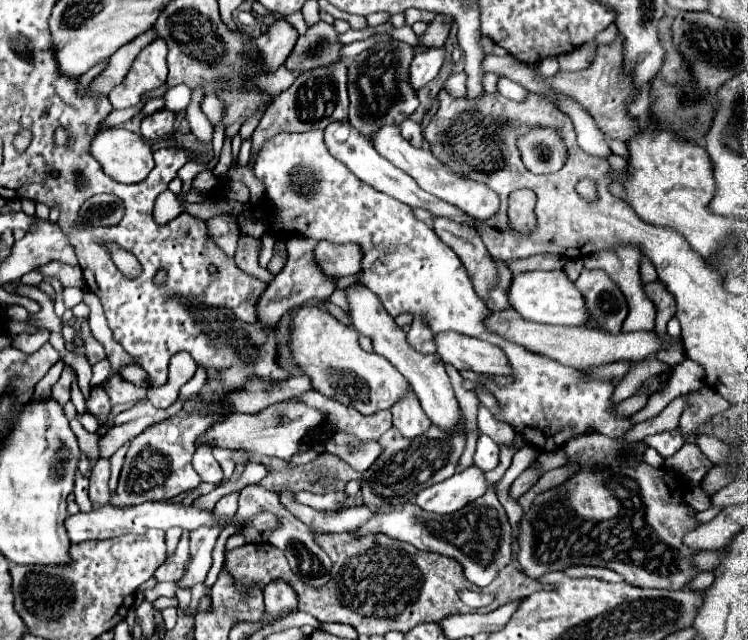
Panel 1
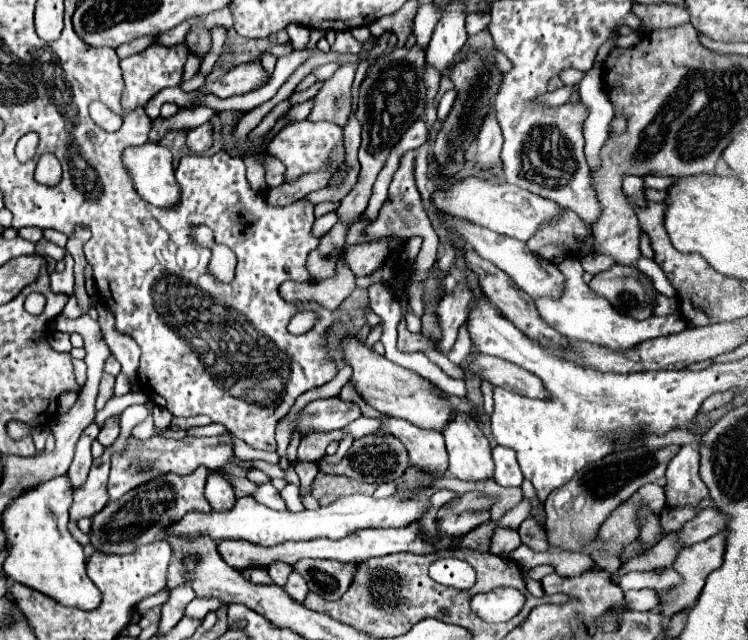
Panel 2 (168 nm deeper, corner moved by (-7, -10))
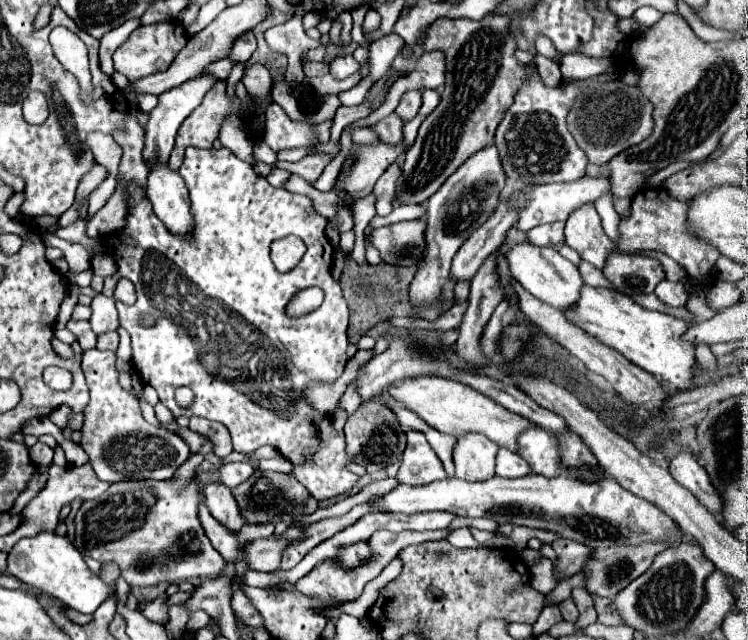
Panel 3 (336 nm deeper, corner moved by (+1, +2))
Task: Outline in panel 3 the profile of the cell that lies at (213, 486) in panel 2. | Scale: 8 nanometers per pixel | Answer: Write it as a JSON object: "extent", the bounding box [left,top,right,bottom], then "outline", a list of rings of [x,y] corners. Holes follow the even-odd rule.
{"extent":[204,484,244,532],"outline":[[[208,484],[204,488],[204,502],[210,508],[210,514],[230,532],[238,532],[244,526],[244,520],[238,512],[234,496],[230,494],[230,488],[222,484]]]}

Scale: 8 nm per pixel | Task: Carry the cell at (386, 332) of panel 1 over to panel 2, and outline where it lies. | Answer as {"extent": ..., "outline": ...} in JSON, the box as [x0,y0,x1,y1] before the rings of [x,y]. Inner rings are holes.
{"extent":[444,412,492,480],"outline":[[[454,412],[444,428],[446,450],[450,456],[448,472],[462,480],[492,478],[492,454],[486,436],[466,412]]]}

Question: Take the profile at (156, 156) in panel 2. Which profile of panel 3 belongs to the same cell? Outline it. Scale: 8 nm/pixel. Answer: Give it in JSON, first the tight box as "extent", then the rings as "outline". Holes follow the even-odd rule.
{"extent":[148,164,196,238],"outline":[[[160,164],[154,166],[148,174],[148,200],[152,202],[156,216],[172,234],[180,238],[192,234],[196,222],[190,212],[188,188],[178,172]]]}

